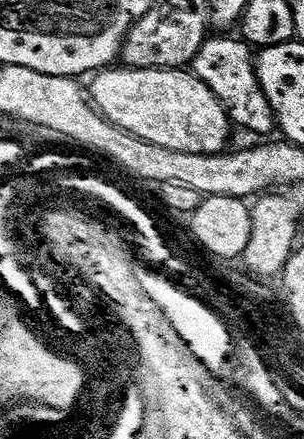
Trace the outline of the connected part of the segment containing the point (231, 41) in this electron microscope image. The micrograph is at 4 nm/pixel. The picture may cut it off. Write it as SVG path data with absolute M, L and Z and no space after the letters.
M211 36L197 52L193 73L217 96L219 103L227 110L227 116L236 127L251 134L276 133L275 113L261 88L261 80L255 71L257 61L252 47L242 37Z

